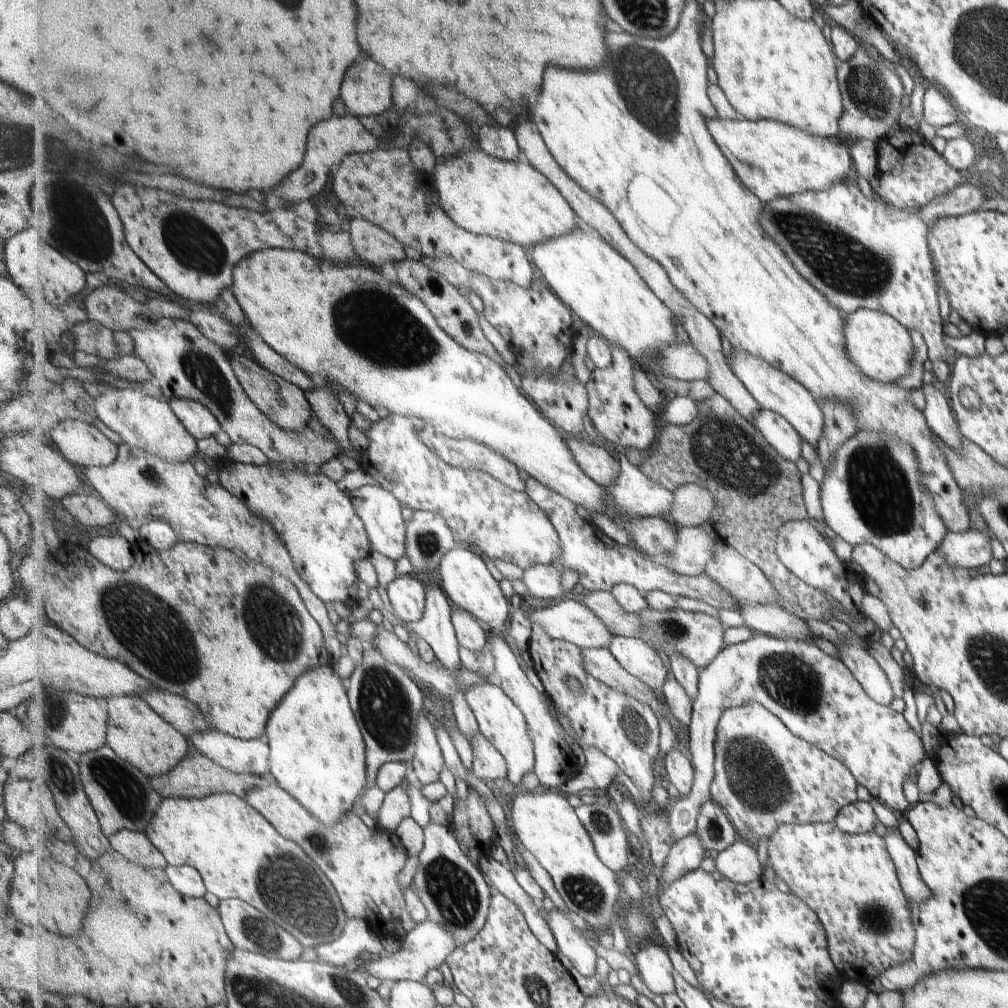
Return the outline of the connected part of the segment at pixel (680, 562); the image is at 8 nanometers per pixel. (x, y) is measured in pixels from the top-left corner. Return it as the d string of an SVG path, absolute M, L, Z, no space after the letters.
M680 527L678 546L668 555L667 566L682 575L700 575L713 558L720 538L709 527Z

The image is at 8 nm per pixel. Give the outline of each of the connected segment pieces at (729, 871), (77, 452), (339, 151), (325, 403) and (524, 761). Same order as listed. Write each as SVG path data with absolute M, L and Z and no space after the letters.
M739 835L731 848L719 852L715 865L721 876L735 884L749 884L763 875L763 864L756 846L745 842Z
M63 420L49 436L63 457L78 469L110 466L120 455L119 446L111 442L90 420Z
M346 113L343 117L333 116L329 122L317 124L308 140L307 153L302 167L297 173L290 173L274 189L277 196L289 200L293 204L301 203L304 200L309 200L311 196L321 194L329 182L329 174L334 174L334 171L342 165L349 153L373 152L378 148L379 143L387 141L387 136L383 133L377 138L361 124L357 115Z
M317 382L314 388L309 388L307 398L311 402L314 418L318 419L338 441L343 448L349 448L349 426L352 425L351 416L345 412L343 404L339 402L337 394Z
M481 682L466 690L467 702L471 705L480 732L487 737L508 762L508 780L519 787L527 772L534 772L536 752L525 712L496 682Z

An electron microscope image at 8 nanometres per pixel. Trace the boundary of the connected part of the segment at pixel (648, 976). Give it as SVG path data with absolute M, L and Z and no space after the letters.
M657 940L640 948L635 960L637 974L649 991L661 996L675 992L673 962L665 948Z

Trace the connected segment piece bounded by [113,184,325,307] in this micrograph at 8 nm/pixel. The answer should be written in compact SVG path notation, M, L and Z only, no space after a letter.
M117 184L113 204L125 222L126 240L133 252L173 294L208 307L221 298L225 288L231 288L233 268L245 256L266 249L303 250L317 258L325 256L321 246L323 228L289 209L256 212L229 208L135 184Z

